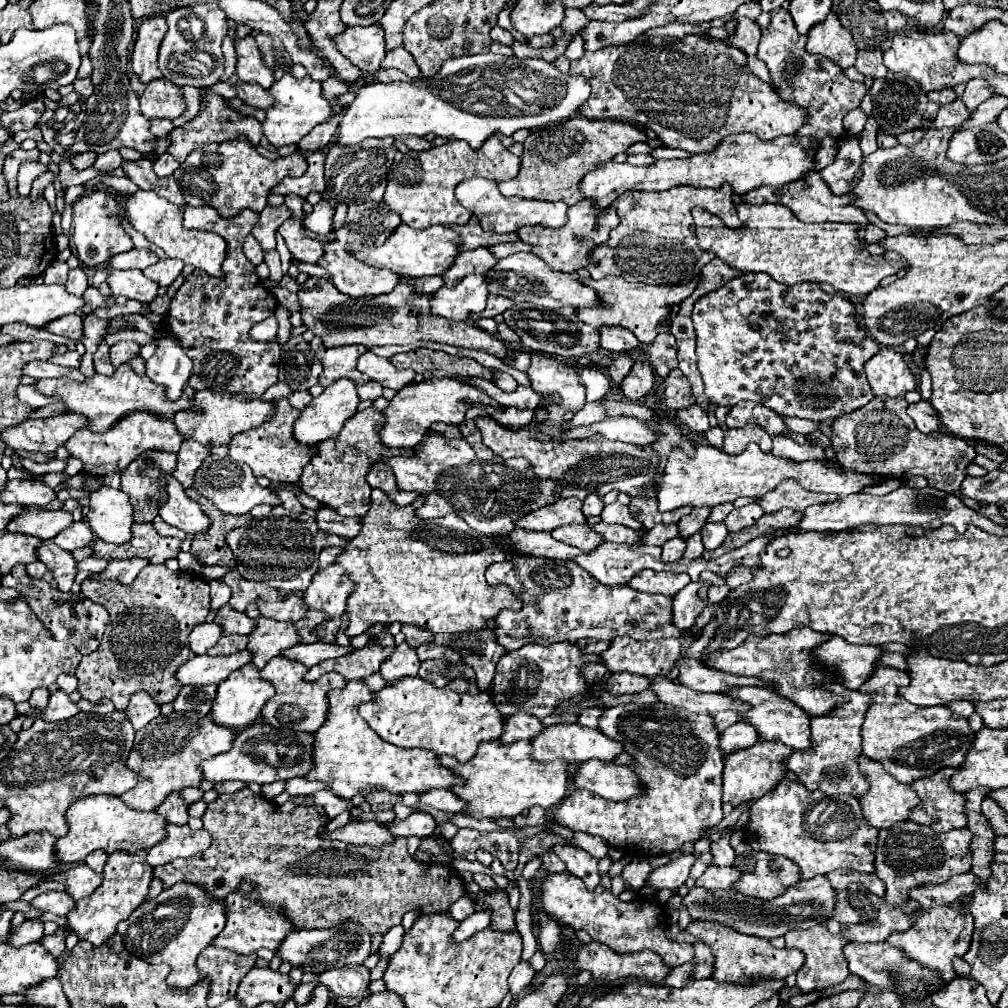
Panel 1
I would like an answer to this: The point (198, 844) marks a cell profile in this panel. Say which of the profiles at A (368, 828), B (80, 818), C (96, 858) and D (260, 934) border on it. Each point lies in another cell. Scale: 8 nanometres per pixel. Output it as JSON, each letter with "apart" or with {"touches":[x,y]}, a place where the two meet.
{"A":"apart","B":{"touches":[161,839]},"C":"apart","D":"apart"}

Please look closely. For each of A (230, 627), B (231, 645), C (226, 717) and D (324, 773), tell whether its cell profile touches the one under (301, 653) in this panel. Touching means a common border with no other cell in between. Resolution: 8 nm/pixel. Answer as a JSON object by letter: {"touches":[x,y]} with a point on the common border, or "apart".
{"A":"apart","B":"apart","C":"apart","D":"apart"}

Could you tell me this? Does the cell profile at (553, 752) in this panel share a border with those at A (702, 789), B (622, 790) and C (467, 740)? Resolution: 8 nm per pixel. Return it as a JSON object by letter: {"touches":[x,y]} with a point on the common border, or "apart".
{"A":{"touches":[612,738]},"B":{"touches":[593,758]},"C":"apart"}

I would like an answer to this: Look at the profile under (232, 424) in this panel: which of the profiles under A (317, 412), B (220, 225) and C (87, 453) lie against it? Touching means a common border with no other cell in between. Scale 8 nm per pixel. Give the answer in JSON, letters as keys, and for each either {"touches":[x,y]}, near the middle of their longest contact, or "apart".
{"A":"apart","B":{"touches":[228,393]},"C":{"touches":[177,429]}}

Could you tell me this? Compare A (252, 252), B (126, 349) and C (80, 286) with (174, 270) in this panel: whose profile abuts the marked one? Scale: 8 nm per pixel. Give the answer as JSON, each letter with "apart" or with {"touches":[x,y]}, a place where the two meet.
{"A":"apart","B":"apart","C":"apart"}

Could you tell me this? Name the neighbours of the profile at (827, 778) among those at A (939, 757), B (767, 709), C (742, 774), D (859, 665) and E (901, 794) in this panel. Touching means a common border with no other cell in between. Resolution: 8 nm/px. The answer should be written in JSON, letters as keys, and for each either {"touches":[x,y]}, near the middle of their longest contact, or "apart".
{"A":{"touches":[864,718]},"B":{"touches":[809,737]},"C":{"touches":[787,758]},"D":{"touches":[846,687]},"E":{"touches":[862,775]}}

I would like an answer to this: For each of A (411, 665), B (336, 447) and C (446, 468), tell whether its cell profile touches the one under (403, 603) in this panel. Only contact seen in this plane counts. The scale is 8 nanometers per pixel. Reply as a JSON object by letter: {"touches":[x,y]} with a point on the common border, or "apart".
{"A":"apart","B":{"touches":[370,504]},"C":{"touches":[445,515]}}

